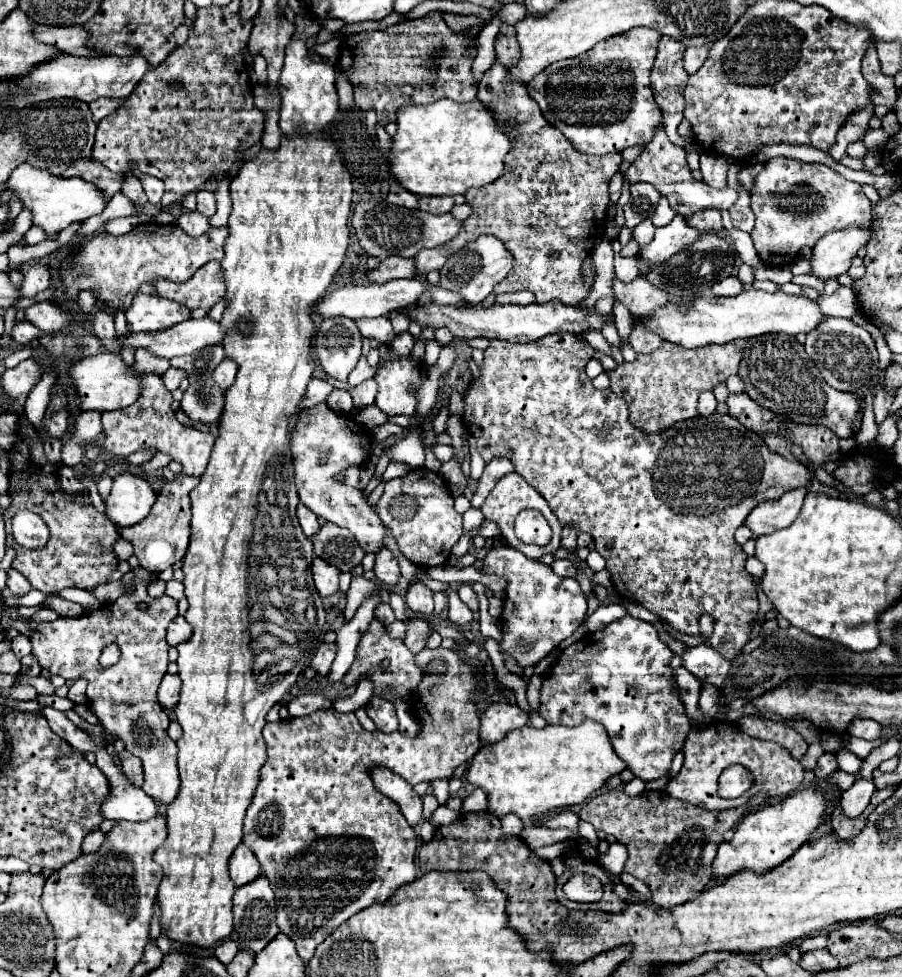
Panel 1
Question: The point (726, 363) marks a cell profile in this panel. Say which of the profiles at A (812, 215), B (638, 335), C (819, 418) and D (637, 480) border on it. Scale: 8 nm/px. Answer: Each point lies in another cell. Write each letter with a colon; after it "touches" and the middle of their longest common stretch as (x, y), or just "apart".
A: apart
B: touches (653, 351)
C: touches (741, 356)
D: touches (670, 426)

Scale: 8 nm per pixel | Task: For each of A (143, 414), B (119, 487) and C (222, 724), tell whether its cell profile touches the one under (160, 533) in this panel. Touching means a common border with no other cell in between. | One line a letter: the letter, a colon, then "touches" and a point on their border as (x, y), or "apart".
A: touches (190, 475)
B: touches (149, 511)
C: touches (190, 518)

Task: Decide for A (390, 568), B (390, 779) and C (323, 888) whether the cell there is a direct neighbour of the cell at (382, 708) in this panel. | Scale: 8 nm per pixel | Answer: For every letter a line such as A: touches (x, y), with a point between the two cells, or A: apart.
A: apart
B: apart
C: touches (387, 733)

